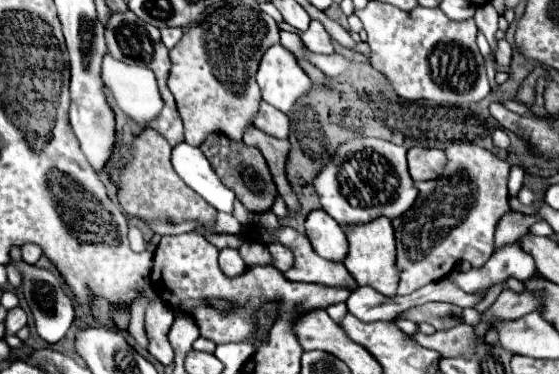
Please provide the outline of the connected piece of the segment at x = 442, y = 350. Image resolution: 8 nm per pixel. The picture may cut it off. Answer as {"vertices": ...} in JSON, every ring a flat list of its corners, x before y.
{"vertices":[[461,323,453,329,447,331,435,331,433,335,425,335,421,331,409,335,409,339,413,339,415,343,419,343,421,347,427,349,437,349,439,355,443,357,457,357,457,355,473,355,473,349,479,341,483,341,481,337,475,335,473,327]]}

